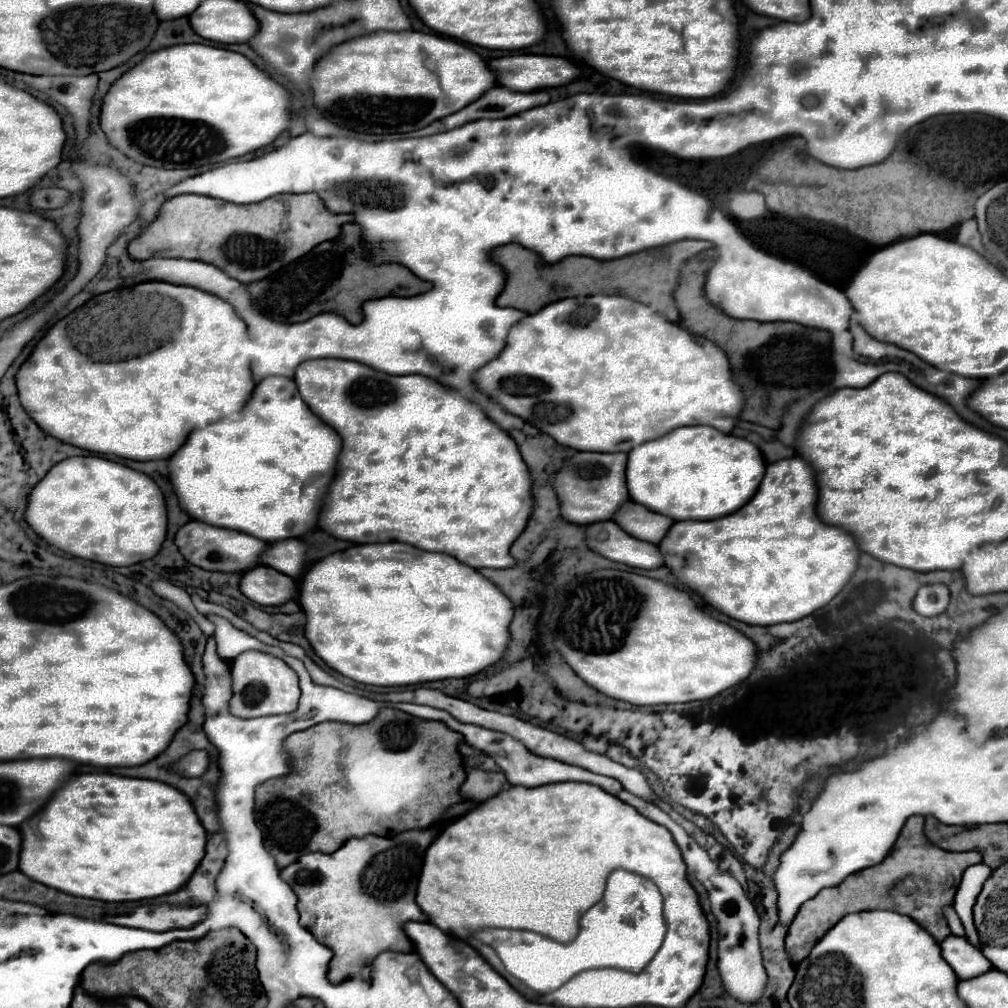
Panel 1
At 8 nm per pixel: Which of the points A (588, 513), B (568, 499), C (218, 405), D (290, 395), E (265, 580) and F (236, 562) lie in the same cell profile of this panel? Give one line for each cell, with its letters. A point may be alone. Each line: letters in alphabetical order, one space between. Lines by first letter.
A B
C
D
E
F

